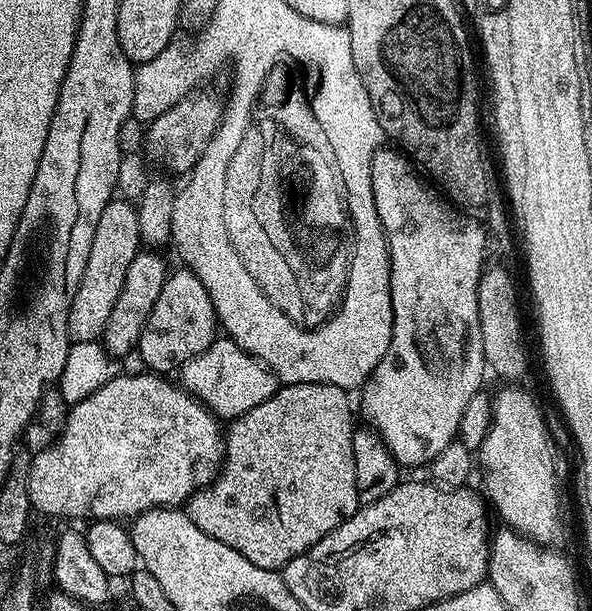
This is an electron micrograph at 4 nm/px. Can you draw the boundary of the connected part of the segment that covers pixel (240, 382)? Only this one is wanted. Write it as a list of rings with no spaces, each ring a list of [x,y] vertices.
[[[219,336],[200,355],[184,362],[180,370],[180,384],[197,397],[215,417],[233,419],[260,407],[280,387],[280,382],[267,365],[244,352],[229,337]]]

